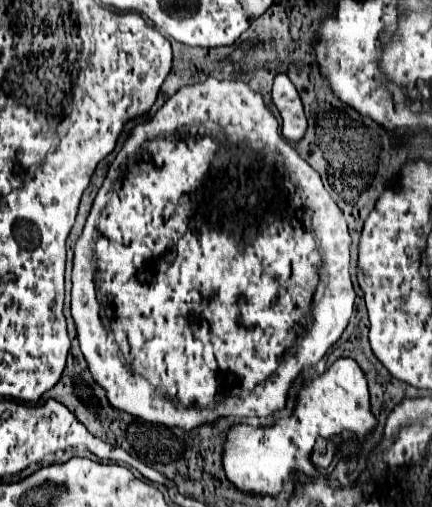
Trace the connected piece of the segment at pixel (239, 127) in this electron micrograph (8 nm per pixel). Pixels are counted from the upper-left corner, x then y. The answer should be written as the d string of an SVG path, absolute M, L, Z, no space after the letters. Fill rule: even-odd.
M214 77L206 79L204 83L194 83L194 85L184 85L180 87L172 97L168 97L168 101L154 113L154 117L150 119L144 119L142 123L138 123L128 139L124 141L122 149L118 151L116 159L112 161L112 167L108 169L108 175L104 179L104 185L102 189L98 191L96 197L104 197L102 203L94 203L94 211L100 209L100 215L94 223L94 213L90 213L86 225L84 225L84 231L82 235L78 237L76 241L76 247L74 247L74 267L72 267L72 305L70 305L70 311L72 311L72 319L74 319L74 325L76 325L76 331L78 331L78 341L80 341L80 349L82 349L82 355L88 363L88 371L92 373L92 379L96 385L100 385L104 391L106 391L106 397L110 401L110 405L118 411L126 411L126 413L132 413L136 417L142 417L146 419L148 423L160 423L160 425L166 425L166 427L180 427L184 431L190 431L190 429L196 429L198 425L202 423L214 423L218 421L220 417L268 417L268 415L274 415L276 411L284 409L286 407L286 401L288 401L288 391L292 387L292 383L296 381L296 377L302 373L304 367L314 367L324 355L326 351L342 337L342 333L346 331L348 327L348 321L354 313L354 299L356 299L356 291L354 291L354 285L352 285L352 279L350 279L350 233L348 233L348 227L342 211L338 209L338 205L332 201L330 193L324 189L324 183L318 175L318 171L314 167L310 167L302 157L300 153L296 153L288 141L282 137L280 133L280 127L278 127L278 121L276 117L270 113L270 109L266 107L262 95L258 91L254 91L252 87L248 87L244 81L218 81ZM284 145L284 147L280 147ZM320 279L326 281L326 291L324 291L324 297L320 299L320 303L316 305L314 309L314 321L310 321L310 315L312 315L312 307L314 307L314 293L316 293L316 287L320 283ZM106 331L112 333L114 337L114 343L106 343ZM134 361L136 361L136 371L138 375L142 377L136 377L136 373L132 373L132 369L128 367L134 367ZM180 421L180 423L178 423Z

